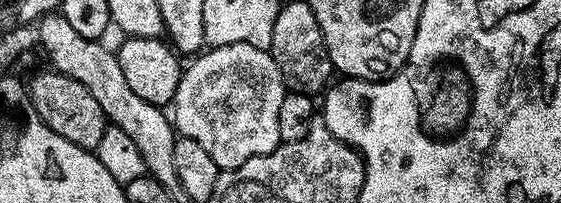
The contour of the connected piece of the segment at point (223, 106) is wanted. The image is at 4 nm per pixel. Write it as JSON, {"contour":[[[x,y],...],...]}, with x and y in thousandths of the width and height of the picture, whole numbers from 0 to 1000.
{"contour":[[[419,207],[412,227],[360,251],[346,296],[351,300],[339,335],[335,320],[324,350],[319,443],[312,443],[305,517],[310,635],[323,670],[340,680],[340,700],[355,700],[355,719],[376,759],[390,837],[424,828],[440,798],[440,778],[483,759],[483,739],[503,704],[497,680],[497,517],[504,507],[512,448],[512,399],[501,369],[501,330],[488,296],[485,251],[462,227],[440,227],[440,207]]]}

